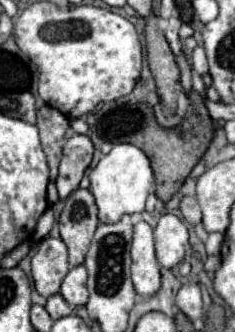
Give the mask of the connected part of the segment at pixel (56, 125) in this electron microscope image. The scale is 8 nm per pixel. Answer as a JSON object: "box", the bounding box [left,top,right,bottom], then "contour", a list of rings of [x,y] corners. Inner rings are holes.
{"box":[36,106,68,180],"contour":[[[42,106],[38,110],[38,122],[36,122],[38,130],[40,130],[40,140],[42,140],[42,148],[44,154],[48,158],[48,166],[50,166],[50,180],[54,180],[58,176],[58,164],[60,164],[60,156],[62,156],[62,138],[68,130],[68,118],[58,112],[52,106]]]}

